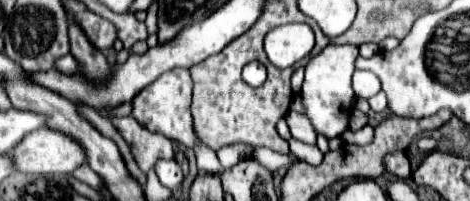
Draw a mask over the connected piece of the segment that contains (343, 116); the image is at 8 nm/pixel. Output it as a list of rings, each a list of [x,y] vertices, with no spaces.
[[[327,46],[319,56],[311,58],[305,68],[305,82],[303,82],[303,102],[307,108],[307,116],[317,132],[323,132],[327,138],[341,136],[347,130],[349,112],[353,108],[355,92],[351,88],[351,76],[355,70],[355,58],[359,50],[355,46]]]

